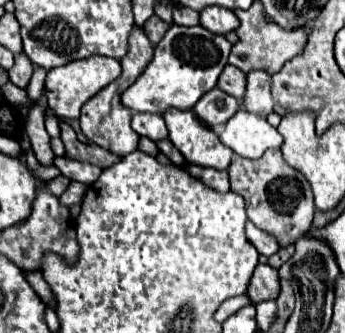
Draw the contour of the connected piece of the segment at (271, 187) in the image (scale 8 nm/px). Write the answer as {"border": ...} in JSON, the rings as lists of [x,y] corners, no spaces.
{"border":[[[278,148],[266,150],[266,154],[258,160],[246,160],[236,158],[230,168],[230,188],[244,196],[246,200],[246,212],[250,222],[254,222],[258,228],[268,230],[268,234],[276,234],[282,238],[282,248],[296,242],[306,230],[312,226],[314,216],[314,194],[308,184],[308,180],[294,168],[290,168],[282,152]]]}

